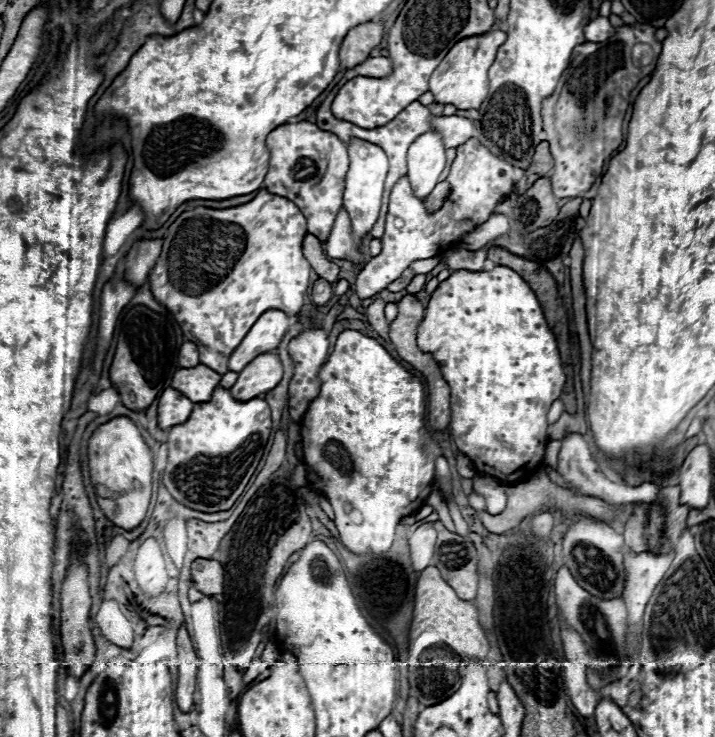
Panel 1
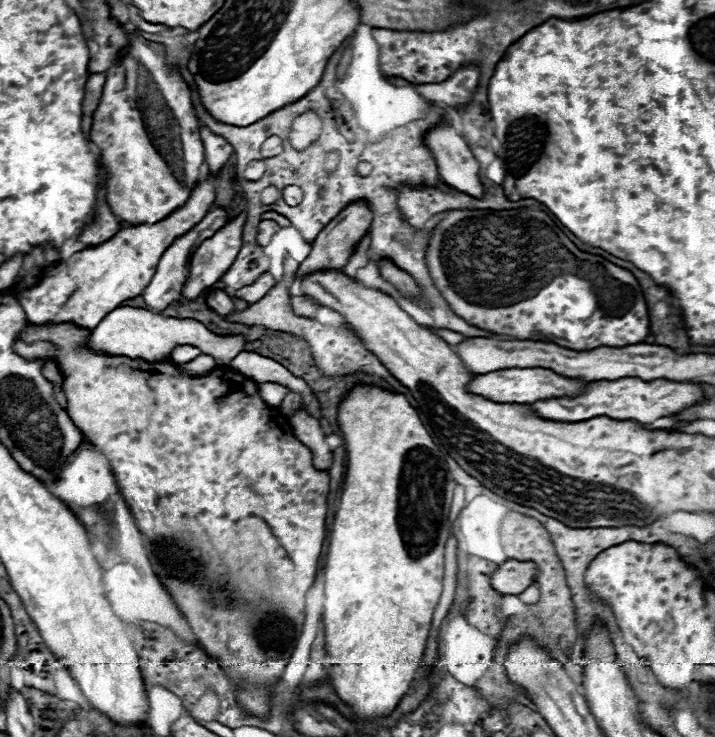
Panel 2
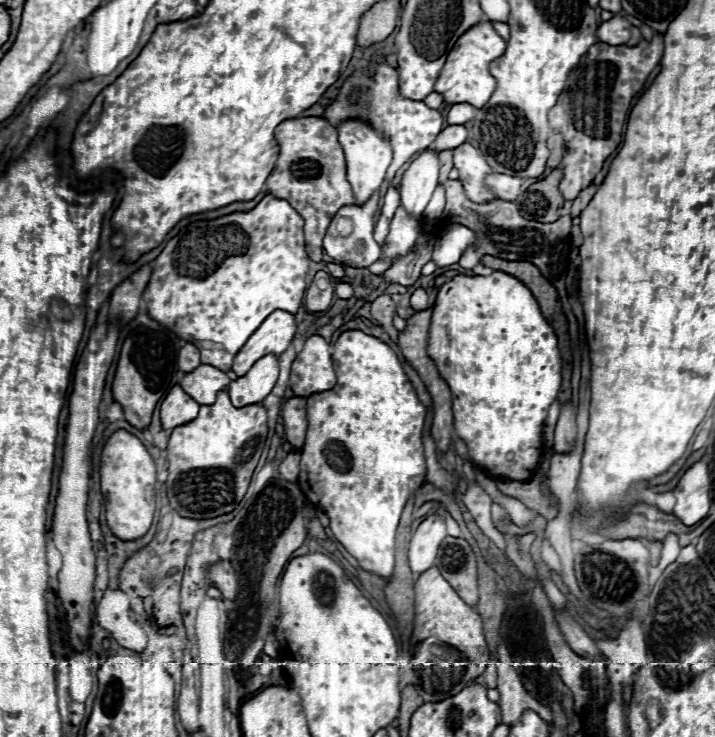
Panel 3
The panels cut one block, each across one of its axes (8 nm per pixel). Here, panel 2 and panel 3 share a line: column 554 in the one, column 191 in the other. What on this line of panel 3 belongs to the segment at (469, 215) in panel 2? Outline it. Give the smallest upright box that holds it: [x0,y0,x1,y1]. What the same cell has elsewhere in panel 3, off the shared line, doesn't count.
[144,196,308,354]

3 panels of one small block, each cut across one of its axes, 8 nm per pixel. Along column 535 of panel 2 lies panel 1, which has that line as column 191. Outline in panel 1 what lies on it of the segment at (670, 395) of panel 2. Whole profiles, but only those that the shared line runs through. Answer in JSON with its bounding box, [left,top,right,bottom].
[158,388,194,430]

